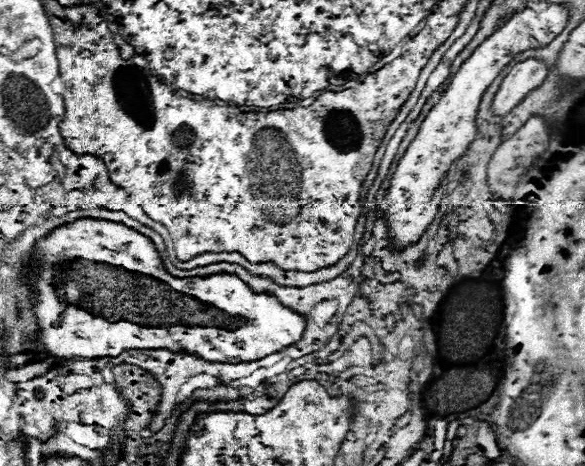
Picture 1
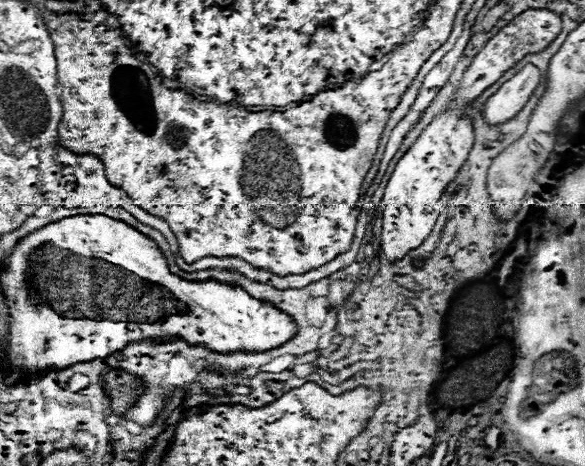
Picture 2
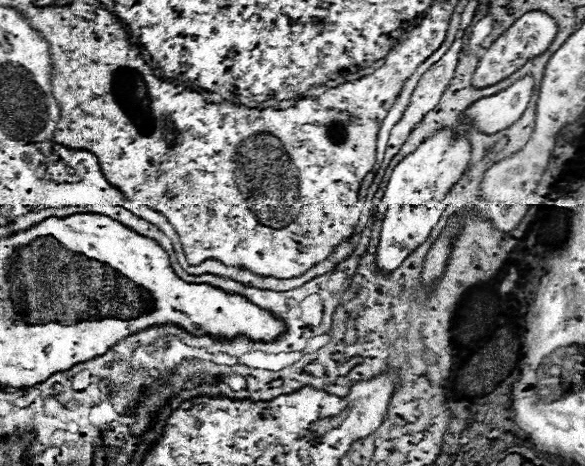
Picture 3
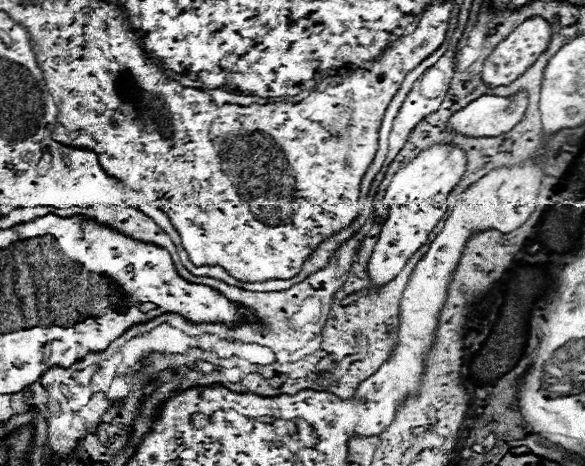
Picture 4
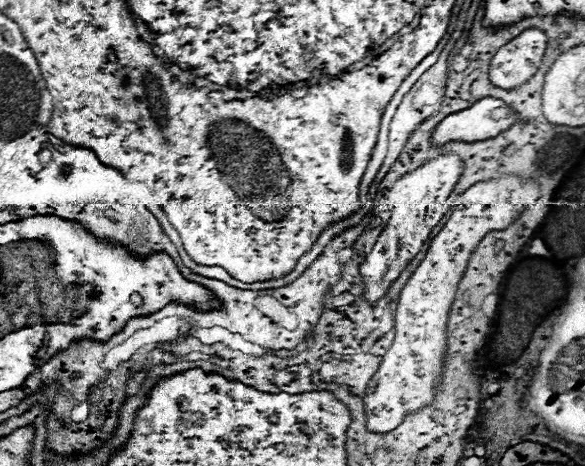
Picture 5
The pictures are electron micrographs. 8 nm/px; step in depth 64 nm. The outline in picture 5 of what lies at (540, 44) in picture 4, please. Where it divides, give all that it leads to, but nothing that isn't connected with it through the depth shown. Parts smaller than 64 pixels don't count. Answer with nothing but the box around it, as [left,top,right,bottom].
[490,28,546,90]

